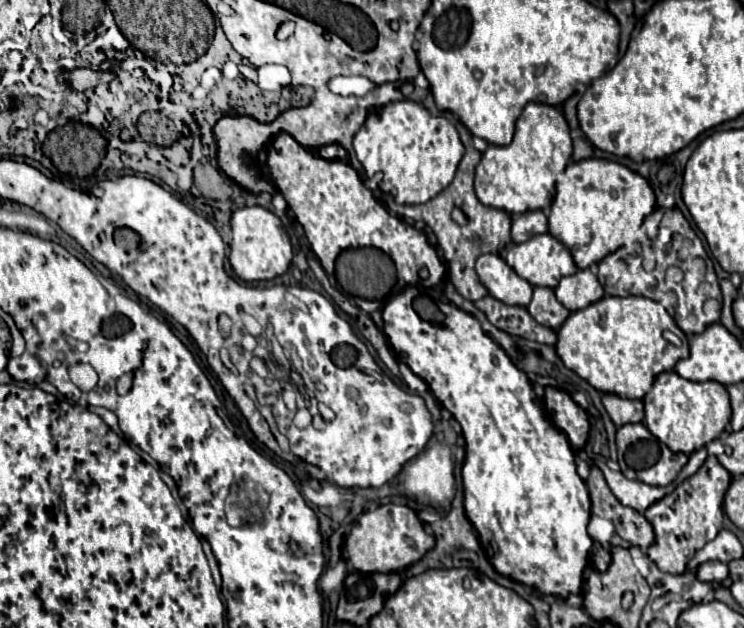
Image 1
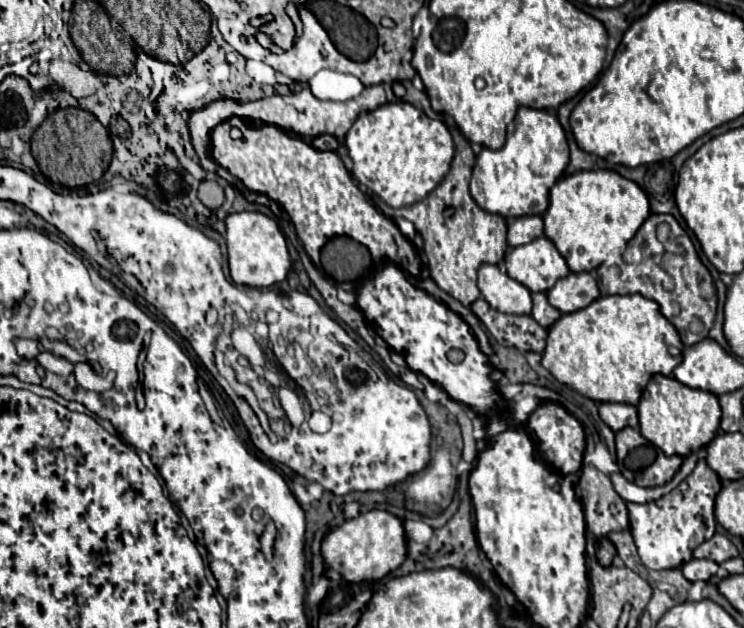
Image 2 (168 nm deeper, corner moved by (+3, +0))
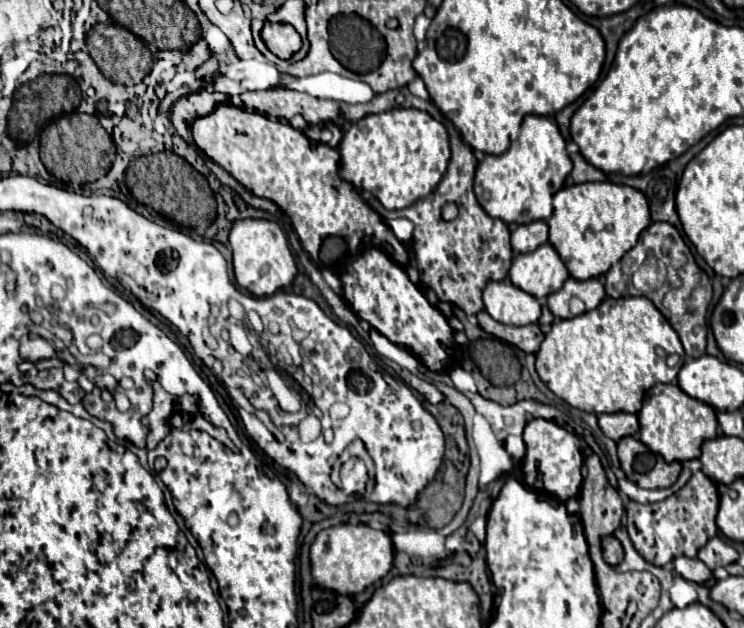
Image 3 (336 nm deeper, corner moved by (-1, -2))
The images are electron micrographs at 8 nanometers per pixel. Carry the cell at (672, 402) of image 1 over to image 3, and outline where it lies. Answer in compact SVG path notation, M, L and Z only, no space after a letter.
M657 383L647 391L639 417L639 439L667 463L689 461L701 455L701 443L717 437L717 415L715 409L689 397L677 385Z

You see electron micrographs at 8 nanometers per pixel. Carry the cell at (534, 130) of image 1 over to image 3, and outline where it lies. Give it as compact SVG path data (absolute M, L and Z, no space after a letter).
M527 115L519 137L503 155L485 155L475 173L475 197L487 215L503 223L547 221L553 213L551 197L563 187L571 173L571 159L565 151L565 139L549 117Z

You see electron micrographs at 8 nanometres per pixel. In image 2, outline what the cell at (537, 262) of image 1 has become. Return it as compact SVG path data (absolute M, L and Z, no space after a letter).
M537 237L527 245L513 247L503 263L507 275L523 283L529 291L549 291L557 279L569 275L565 259L547 237Z

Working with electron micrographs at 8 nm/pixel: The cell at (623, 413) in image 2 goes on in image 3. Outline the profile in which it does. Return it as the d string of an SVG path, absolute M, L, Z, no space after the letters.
M605 413L597 415L597 419L601 431L613 441L619 441L621 437L637 437L639 433L639 421L633 413Z

